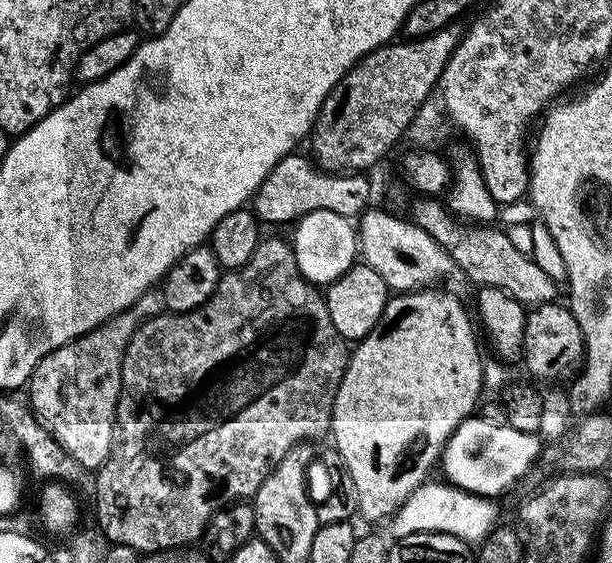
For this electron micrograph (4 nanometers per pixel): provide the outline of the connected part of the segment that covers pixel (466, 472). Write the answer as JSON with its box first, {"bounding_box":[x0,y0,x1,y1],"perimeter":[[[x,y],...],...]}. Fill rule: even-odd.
{"bounding_box":[441,414,541,498],"perimeter":[[[472,414],[453,430],[441,453],[442,479],[446,483],[475,496],[496,498],[506,488],[518,485],[532,471],[541,455],[540,437],[533,432],[513,430],[506,422],[498,423],[490,424],[479,414]]]}

